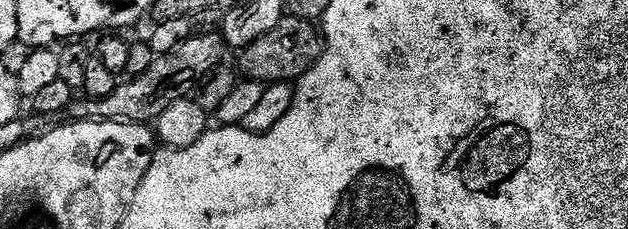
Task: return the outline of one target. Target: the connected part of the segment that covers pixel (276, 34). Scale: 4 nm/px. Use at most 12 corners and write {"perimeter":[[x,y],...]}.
{"perimeter":[[283,16],[239,55],[263,84],[307,74],[324,39],[313,21]]}

